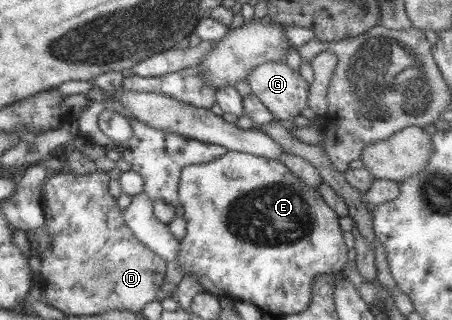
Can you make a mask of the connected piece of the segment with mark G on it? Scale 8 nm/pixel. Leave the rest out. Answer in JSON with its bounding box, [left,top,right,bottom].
[246,61,309,119]

